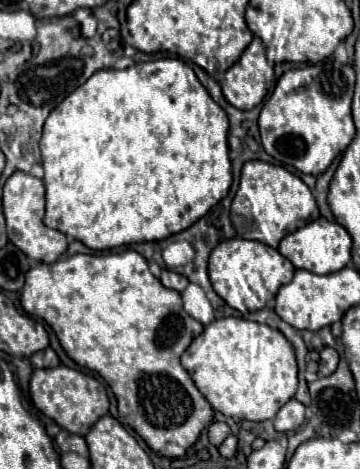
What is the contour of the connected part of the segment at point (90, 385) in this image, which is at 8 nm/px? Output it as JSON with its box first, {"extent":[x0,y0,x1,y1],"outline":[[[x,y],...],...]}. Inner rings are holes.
{"extent":[30,366,108,436],"outline":[[[58,366],[58,368],[50,368],[50,370],[34,370],[32,380],[30,380],[30,398],[32,404],[46,414],[48,418],[52,418],[58,426],[66,428],[72,434],[78,436],[86,436],[92,428],[92,424],[96,424],[96,420],[100,420],[100,416],[108,414],[108,394],[102,382],[98,382],[96,378],[82,374],[78,370],[66,368],[66,366]]]}

